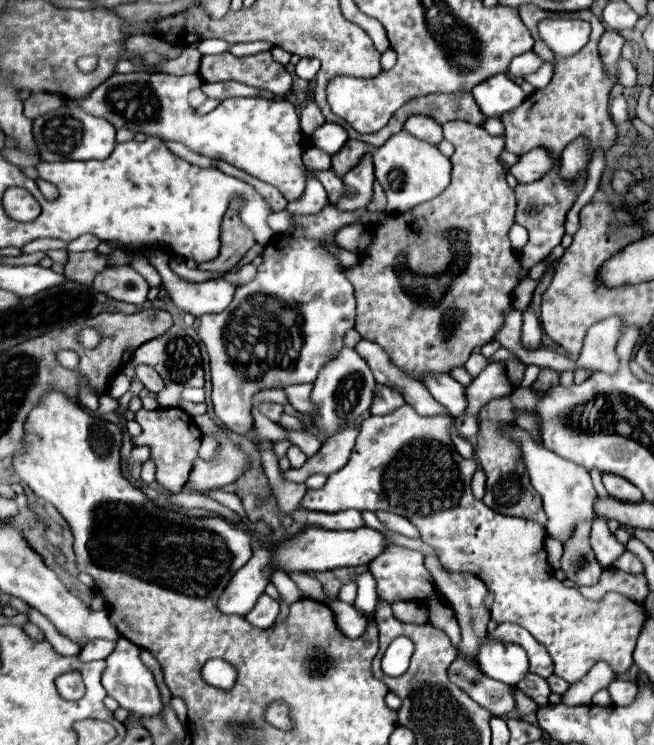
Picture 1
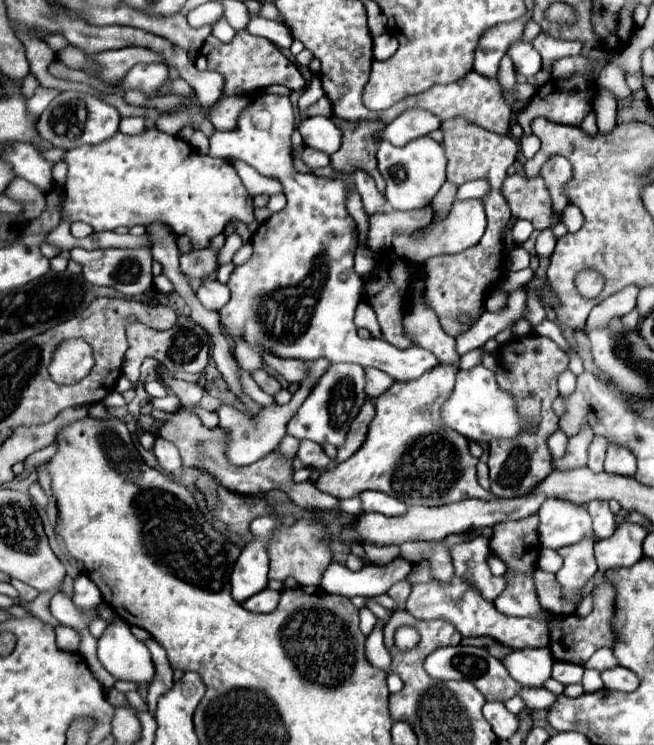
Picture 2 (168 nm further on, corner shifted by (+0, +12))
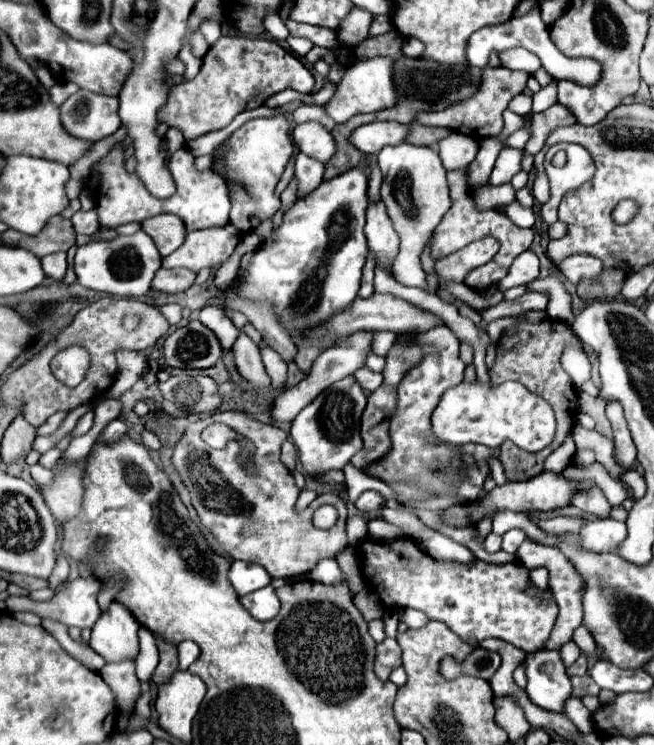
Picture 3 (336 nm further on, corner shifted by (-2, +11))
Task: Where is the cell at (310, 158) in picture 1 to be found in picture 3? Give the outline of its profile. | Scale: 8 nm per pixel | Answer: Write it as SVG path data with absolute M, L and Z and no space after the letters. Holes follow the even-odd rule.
M305 153L297 155L297 163L295 163L295 177L299 181L297 197L307 195L323 181L323 169L325 165L321 161L315 161L313 157L307 157Z

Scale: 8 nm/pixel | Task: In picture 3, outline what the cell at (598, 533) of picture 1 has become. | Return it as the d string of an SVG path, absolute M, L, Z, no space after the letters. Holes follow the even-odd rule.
M595 487L587 493L577 493L573 497L573 505L579 507L583 513L595 515L595 517L601 517L601 519L607 519L609 513L611 513L611 505L609 505L609 501L605 499L605 495L599 487Z

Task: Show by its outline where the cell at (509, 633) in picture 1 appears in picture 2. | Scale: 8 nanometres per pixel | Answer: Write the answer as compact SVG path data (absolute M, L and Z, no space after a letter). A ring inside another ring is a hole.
M453 576L451 582L431 580L427 584L413 584L407 598L407 612L419 620L441 618L451 622L461 636L491 636L503 646L511 648L543 648L549 646L549 626L541 618L513 618L501 614L493 602L485 600L479 590L467 580Z

